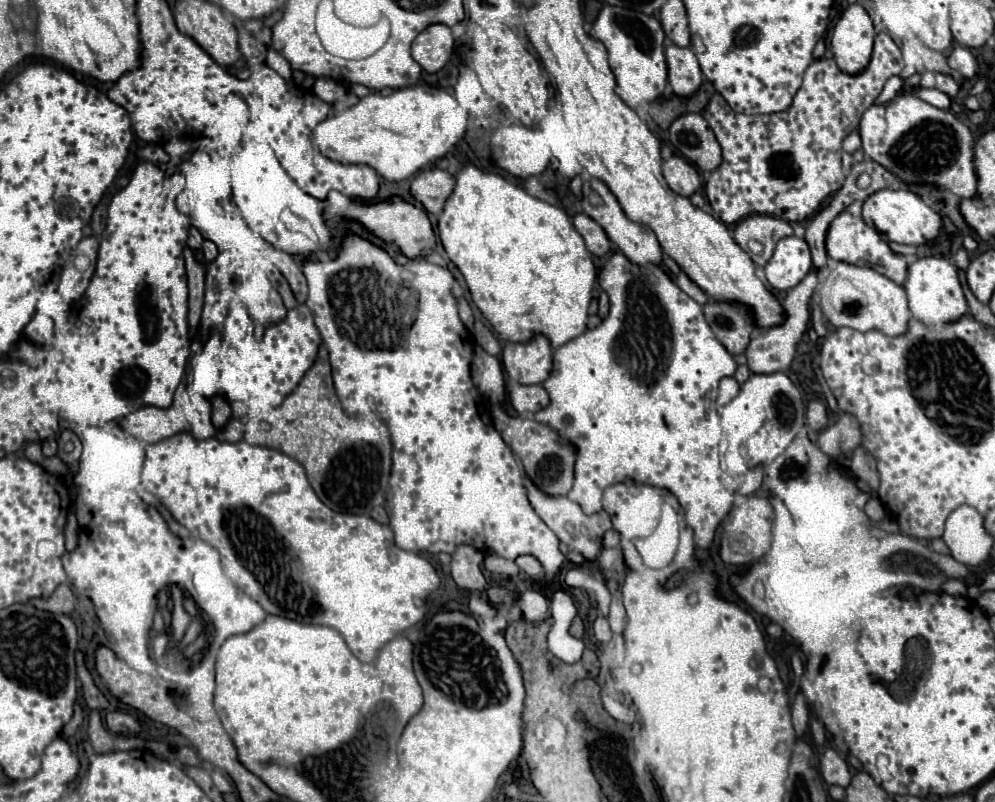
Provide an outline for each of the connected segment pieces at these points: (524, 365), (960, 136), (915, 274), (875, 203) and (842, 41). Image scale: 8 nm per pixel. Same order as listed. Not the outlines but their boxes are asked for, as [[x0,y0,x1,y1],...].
[[502,334,552,384],[858,94,978,198],[904,256,968,326],[862,190,942,246],[830,4,874,76]]

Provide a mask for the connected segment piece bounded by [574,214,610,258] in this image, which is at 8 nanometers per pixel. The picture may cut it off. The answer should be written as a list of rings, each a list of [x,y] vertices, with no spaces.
[[[576,214],[574,216],[574,228],[578,230],[578,234],[584,238],[586,248],[590,254],[594,256],[604,256],[610,252],[610,240],[604,232],[604,228],[600,228],[600,224],[596,224],[590,216],[586,214]]]

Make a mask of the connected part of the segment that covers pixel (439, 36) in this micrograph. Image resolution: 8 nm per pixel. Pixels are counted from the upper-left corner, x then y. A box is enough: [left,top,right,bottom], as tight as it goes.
[412,24,454,74]

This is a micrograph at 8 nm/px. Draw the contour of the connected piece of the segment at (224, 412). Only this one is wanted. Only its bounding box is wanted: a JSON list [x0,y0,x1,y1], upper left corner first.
[212,396,230,428]

